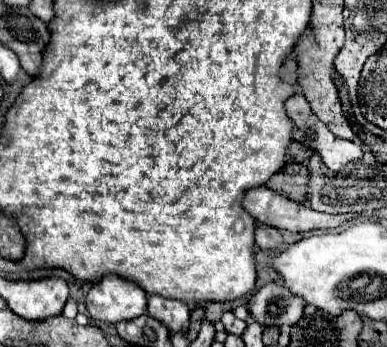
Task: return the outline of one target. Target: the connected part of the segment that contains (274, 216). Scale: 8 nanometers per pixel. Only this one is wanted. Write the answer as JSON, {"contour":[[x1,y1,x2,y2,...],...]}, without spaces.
{"contour":[[265,186,249,190,243,198,243,208,259,222,279,230,291,230,291,232,331,230,341,222,349,220,349,216,345,214,333,216,333,214,311,210]]}

